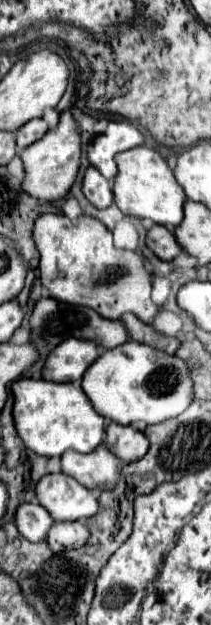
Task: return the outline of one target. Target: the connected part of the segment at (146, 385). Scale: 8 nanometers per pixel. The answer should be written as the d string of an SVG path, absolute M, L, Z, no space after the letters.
M126 341L124 345L104 351L84 373L82 389L102 417L122 425L134 421L150 425L174 419L190 407L194 397L194 381L186 361L138 341Z

